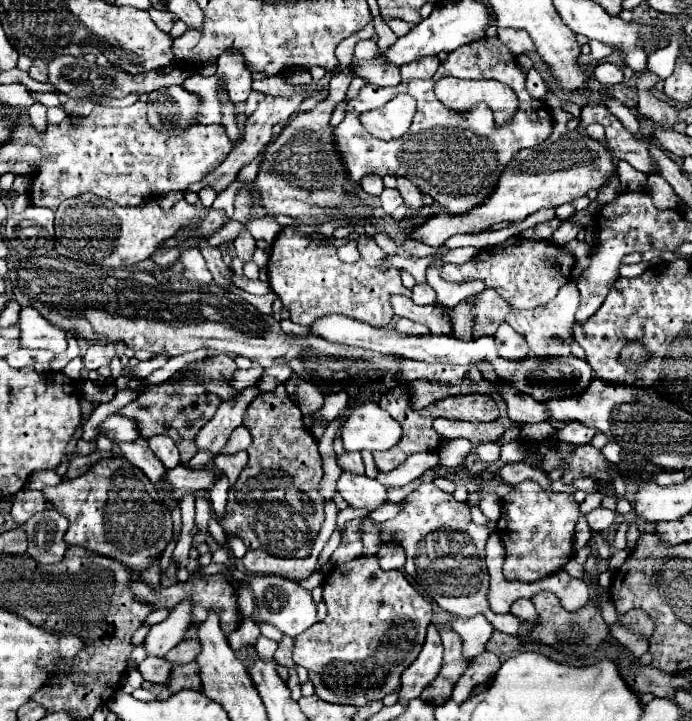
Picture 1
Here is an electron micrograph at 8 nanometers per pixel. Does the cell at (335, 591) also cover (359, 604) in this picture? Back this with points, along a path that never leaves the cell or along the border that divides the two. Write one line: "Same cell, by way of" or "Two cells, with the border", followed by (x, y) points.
Same cell, by way of (350, 589)

